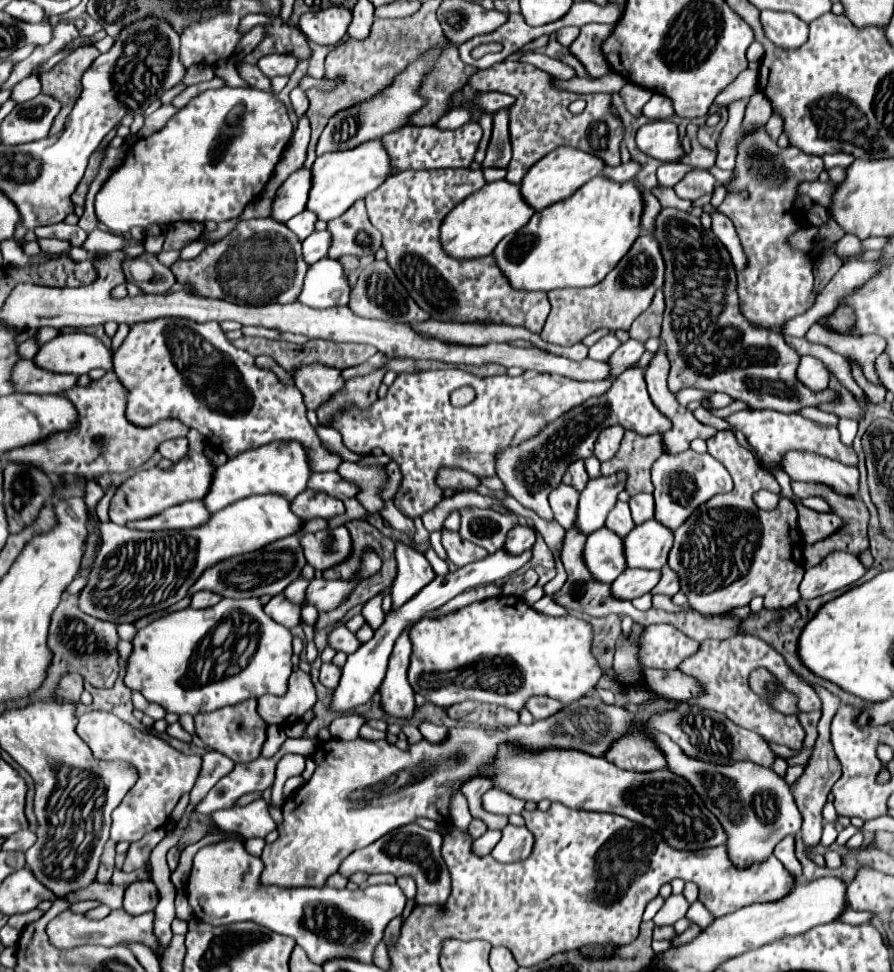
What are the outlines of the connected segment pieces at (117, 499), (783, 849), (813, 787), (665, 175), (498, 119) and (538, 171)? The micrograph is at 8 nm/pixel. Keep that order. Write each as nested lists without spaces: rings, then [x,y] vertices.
[[[189,430],[187,440],[189,440],[187,456],[181,458],[179,462],[175,462],[171,468],[167,468],[167,470],[159,470],[159,468],[141,470],[137,474],[133,474],[131,478],[127,478],[117,488],[117,494],[113,496],[111,508],[109,508],[109,516],[115,524],[125,526],[127,522],[133,522],[133,520],[157,516],[165,508],[171,508],[171,506],[177,506],[177,504],[183,504],[189,500],[201,500],[209,492],[215,466],[203,452],[203,438],[199,432]]]
[[[785,836],[773,850],[773,856],[777,856],[785,868],[789,868],[789,872],[793,872],[793,876],[797,876],[797,880],[801,880],[801,864],[795,858],[795,836]]]
[[[817,684],[813,686],[813,690],[817,692],[817,696],[821,698],[821,704],[823,704],[823,706],[821,706],[821,720],[819,720],[819,724],[817,724],[819,738],[817,738],[817,742],[815,742],[815,746],[813,746],[813,756],[811,756],[811,760],[809,760],[805,772],[803,772],[801,778],[791,786],[793,796],[795,796],[795,800],[797,800],[797,806],[801,808],[801,814],[803,814],[801,836],[803,836],[805,846],[809,846],[809,848],[817,846],[819,840],[821,840],[821,828],[823,828],[821,810],[823,810],[823,806],[825,806],[825,802],[827,802],[827,794],[831,792],[833,784],[835,784],[835,782],[839,780],[839,776],[841,776],[841,764],[839,764],[839,760],[837,760],[837,756],[835,756],[835,752],[833,752],[831,738],[829,738],[829,726],[831,726],[831,720],[833,720],[833,716],[835,716],[835,712],[837,712],[837,708],[839,708],[841,702],[839,702],[837,696],[833,696],[829,690],[817,686]]]
[[[667,162],[663,166],[659,166],[657,170],[657,180],[661,186],[675,186],[679,180],[683,180],[689,172],[693,170],[693,166],[683,164],[683,162]]]
[[[507,108],[493,116],[493,134],[483,160],[483,168],[507,168],[511,160],[511,142],[509,142],[509,120]]]
[[[561,146],[549,152],[545,158],[541,158],[537,164],[533,164],[533,168],[529,168],[525,180],[521,182],[521,194],[529,202],[529,206],[533,206],[535,210],[543,210],[575,194],[585,182],[601,174],[603,168],[605,168],[605,162],[601,158],[587,154],[579,148],[573,148],[573,146]]]

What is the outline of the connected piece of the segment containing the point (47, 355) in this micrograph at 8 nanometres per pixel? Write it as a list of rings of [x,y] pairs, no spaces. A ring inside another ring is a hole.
[[[87,332],[59,334],[45,342],[35,362],[49,372],[69,372],[77,376],[87,374],[91,368],[103,368],[105,372],[113,370],[111,350],[107,350],[97,336]]]

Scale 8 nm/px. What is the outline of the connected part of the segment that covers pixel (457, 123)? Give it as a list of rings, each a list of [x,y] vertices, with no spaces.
[[[465,108],[451,110],[444,115],[436,124],[440,129],[457,129],[471,120],[471,112]]]

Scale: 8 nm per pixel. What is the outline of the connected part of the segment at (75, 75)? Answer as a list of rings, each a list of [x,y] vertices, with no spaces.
[[[83,46],[83,48],[77,48],[61,64],[57,64],[51,72],[41,74],[41,78],[39,78],[41,92],[55,96],[63,104],[49,134],[57,134],[59,128],[63,128],[65,118],[69,116],[77,96],[81,94],[81,76],[85,72],[85,68],[89,68],[89,64],[93,64],[93,60],[97,56],[99,56],[99,50],[95,46]]]

